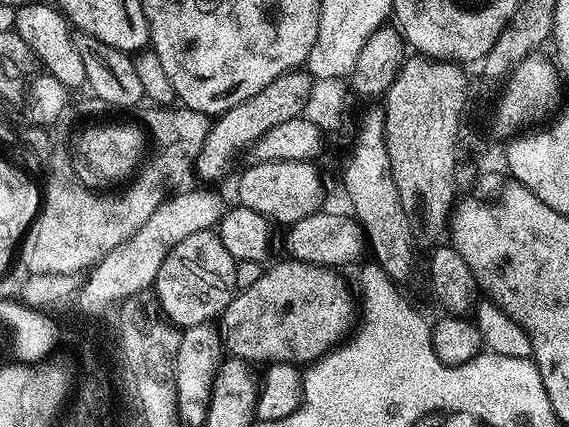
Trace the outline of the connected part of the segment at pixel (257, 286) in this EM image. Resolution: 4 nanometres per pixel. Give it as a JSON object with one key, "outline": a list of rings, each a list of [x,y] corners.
{"outline":[[[286,261],[268,265],[261,280],[239,290],[227,305],[225,340],[230,353],[244,363],[317,362],[347,338],[355,322],[355,298],[338,269]]]}

